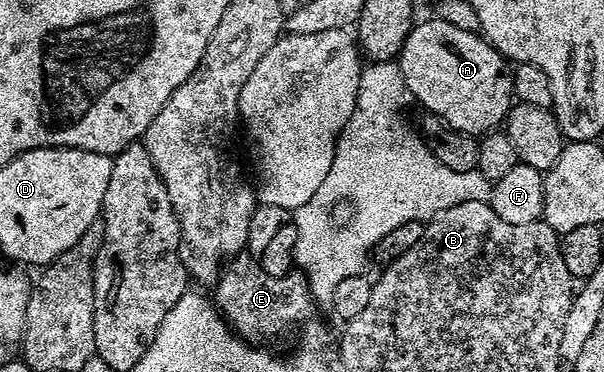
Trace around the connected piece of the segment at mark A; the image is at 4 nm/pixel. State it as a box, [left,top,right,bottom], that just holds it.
[396,19,514,137]

